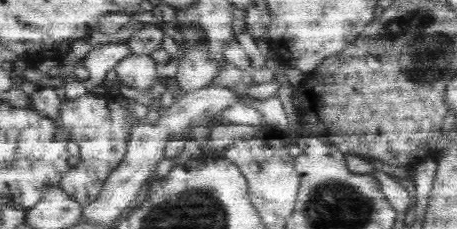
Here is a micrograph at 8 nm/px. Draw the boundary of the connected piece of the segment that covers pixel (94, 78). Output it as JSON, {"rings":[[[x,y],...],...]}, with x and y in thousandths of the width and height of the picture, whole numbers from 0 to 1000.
{"rings":[[[278,183],[269,188],[230,188],[214,197],[179,262],[182,297],[195,310],[195,341],[182,354],[195,406],[201,406],[210,371],[221,376],[230,354],[230,328],[236,310],[249,301],[252,284],[287,240],[287,214]]]}

